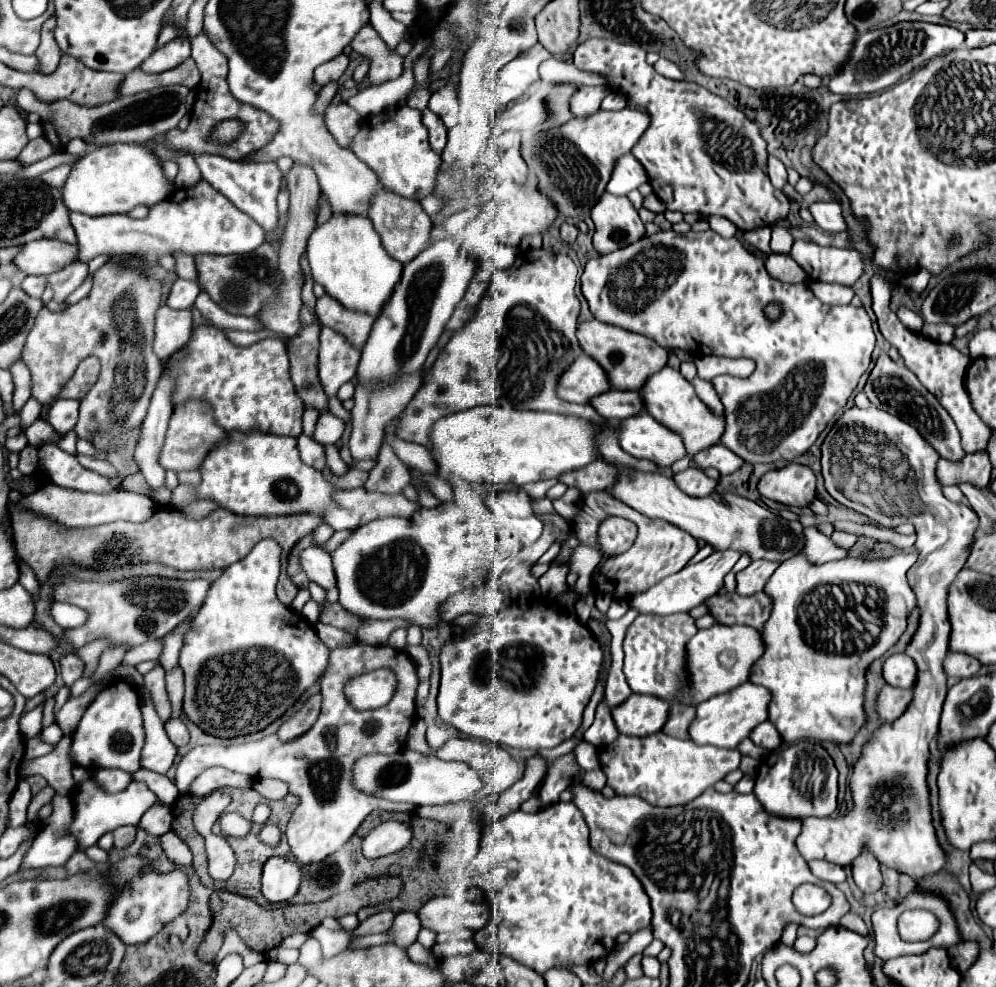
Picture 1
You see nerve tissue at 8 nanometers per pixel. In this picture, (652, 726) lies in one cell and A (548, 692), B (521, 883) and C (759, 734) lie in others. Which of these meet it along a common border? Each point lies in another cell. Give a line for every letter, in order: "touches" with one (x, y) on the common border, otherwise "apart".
A: apart
B: apart
C: apart

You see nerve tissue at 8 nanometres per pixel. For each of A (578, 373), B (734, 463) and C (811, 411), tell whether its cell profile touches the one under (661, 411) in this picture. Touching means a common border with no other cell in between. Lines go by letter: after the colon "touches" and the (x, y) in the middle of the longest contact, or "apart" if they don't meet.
A: apart
B: touches (705, 448)
C: touches (723, 429)

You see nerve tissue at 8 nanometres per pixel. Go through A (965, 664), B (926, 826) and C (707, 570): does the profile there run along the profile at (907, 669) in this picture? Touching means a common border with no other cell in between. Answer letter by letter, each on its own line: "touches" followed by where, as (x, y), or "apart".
A: apart
B: touches (915, 667)
C: apart

